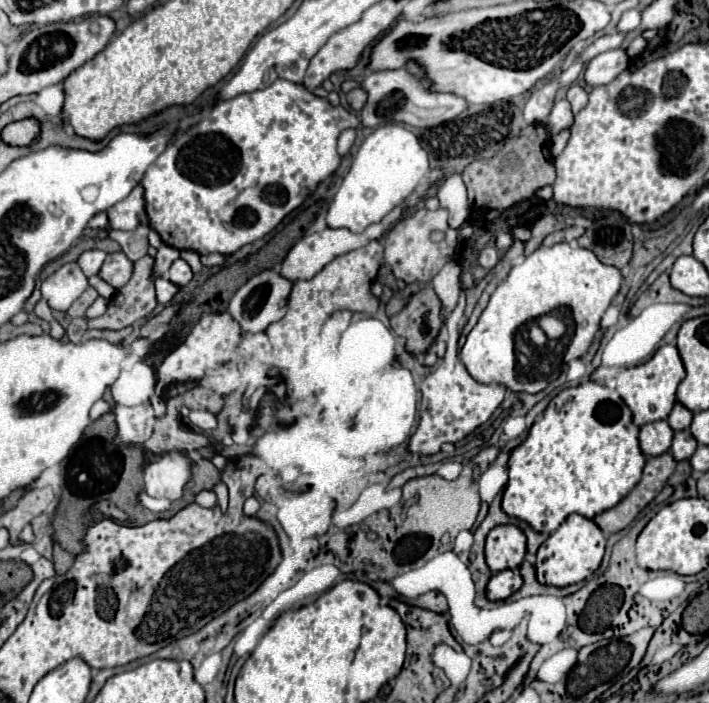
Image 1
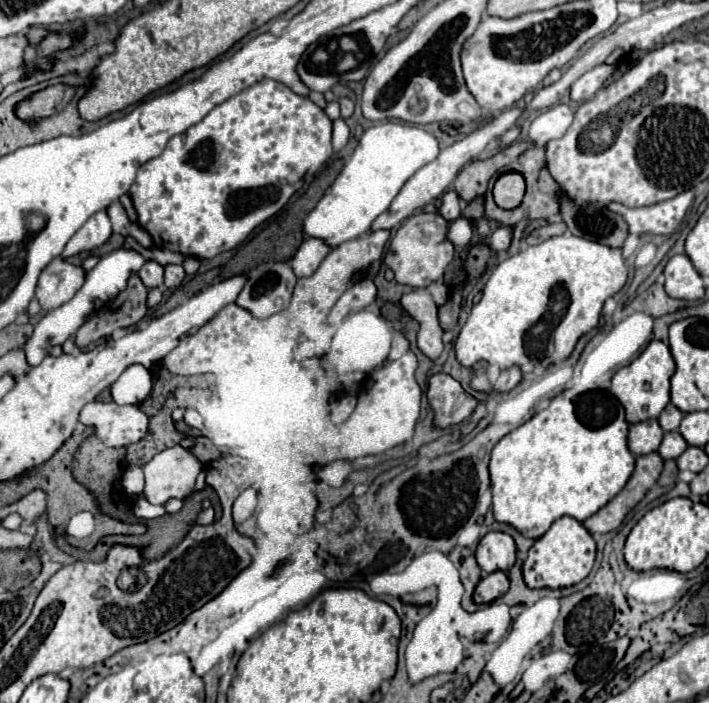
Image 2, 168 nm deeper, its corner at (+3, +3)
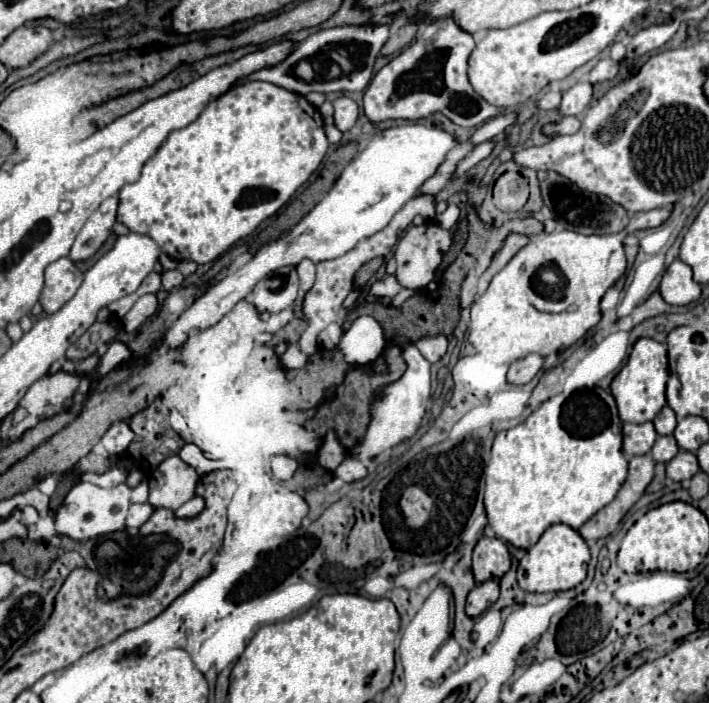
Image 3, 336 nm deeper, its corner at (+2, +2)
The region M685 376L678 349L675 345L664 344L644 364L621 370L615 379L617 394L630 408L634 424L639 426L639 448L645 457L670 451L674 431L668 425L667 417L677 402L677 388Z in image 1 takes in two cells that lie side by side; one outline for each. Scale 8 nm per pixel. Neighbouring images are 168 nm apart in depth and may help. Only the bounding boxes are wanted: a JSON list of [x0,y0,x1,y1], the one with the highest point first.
[[615,344,685,427],[639,420,674,457]]

